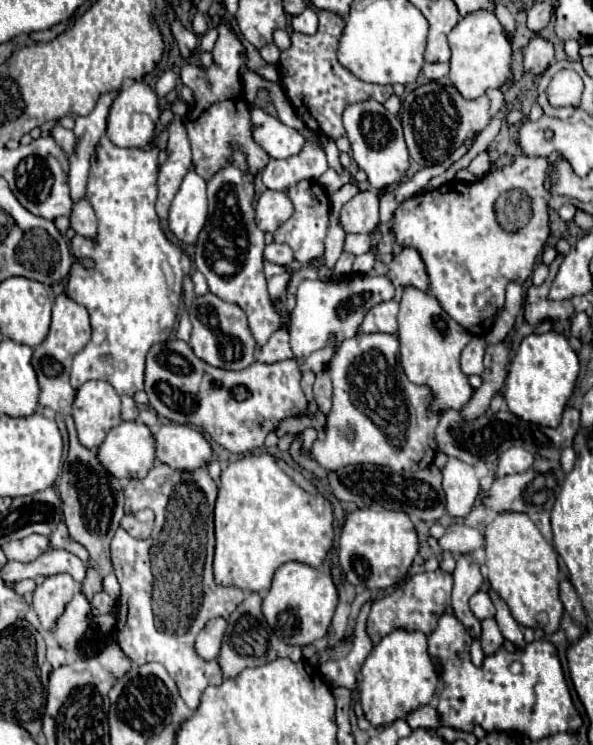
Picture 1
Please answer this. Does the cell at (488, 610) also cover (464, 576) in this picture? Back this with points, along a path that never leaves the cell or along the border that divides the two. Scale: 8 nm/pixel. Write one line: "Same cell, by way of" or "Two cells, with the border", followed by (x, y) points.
Two cells, with the border (481, 621), (472, 614), (469, 601), (482, 588)

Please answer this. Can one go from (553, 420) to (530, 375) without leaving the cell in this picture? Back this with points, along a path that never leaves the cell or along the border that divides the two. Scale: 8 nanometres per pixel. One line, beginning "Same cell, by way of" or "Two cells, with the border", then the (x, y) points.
Same cell, by way of (550, 395)

